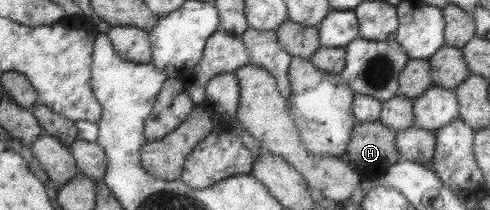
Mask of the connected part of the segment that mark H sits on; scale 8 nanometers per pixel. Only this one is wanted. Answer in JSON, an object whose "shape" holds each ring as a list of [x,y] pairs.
{"shape":[[[377,121],[356,122],[346,145],[349,166],[361,178],[376,179],[400,159],[394,144],[396,131]]]}

